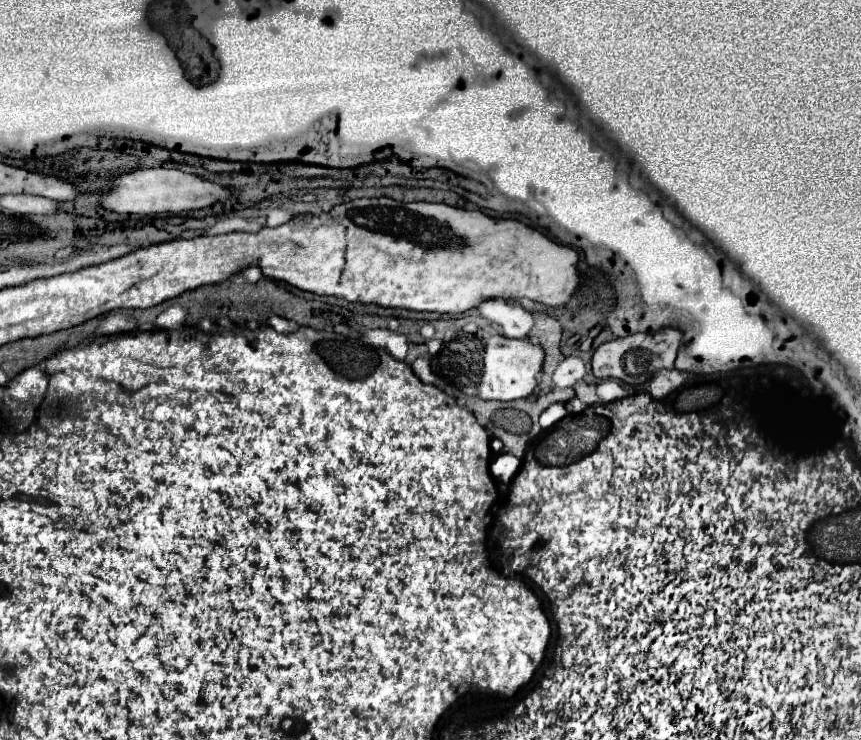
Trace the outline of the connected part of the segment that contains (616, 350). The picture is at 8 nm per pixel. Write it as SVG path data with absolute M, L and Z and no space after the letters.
M666 327L656 333L634 333L624 339L612 339L602 343L592 355L592 373L598 379L618 379L628 385L642 385L658 369L674 369L674 359L682 341L678 329Z

